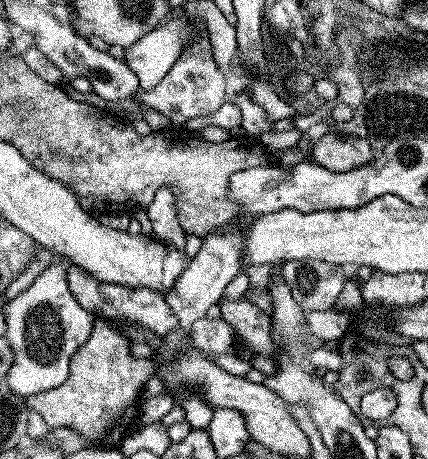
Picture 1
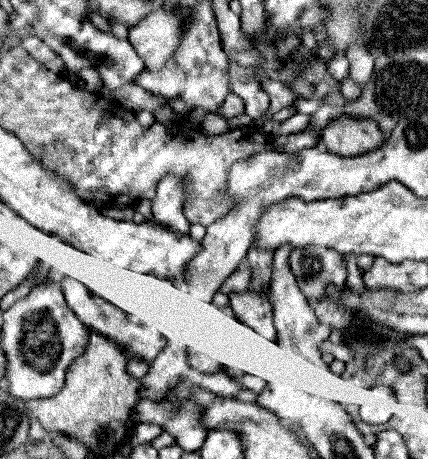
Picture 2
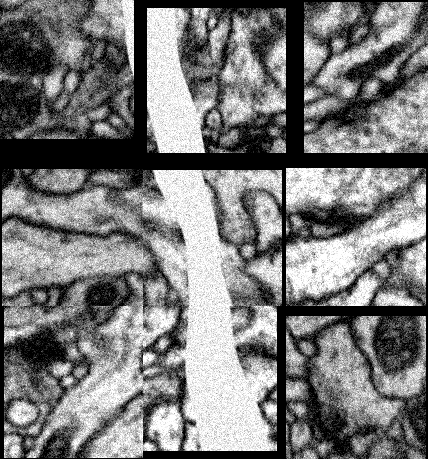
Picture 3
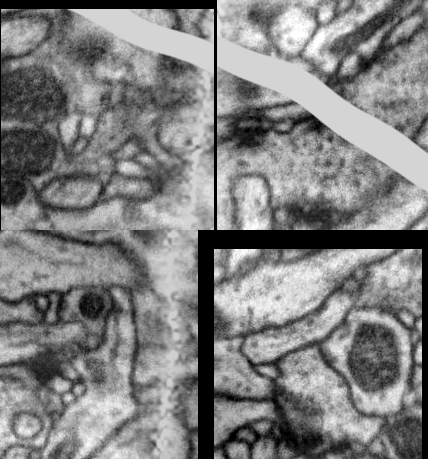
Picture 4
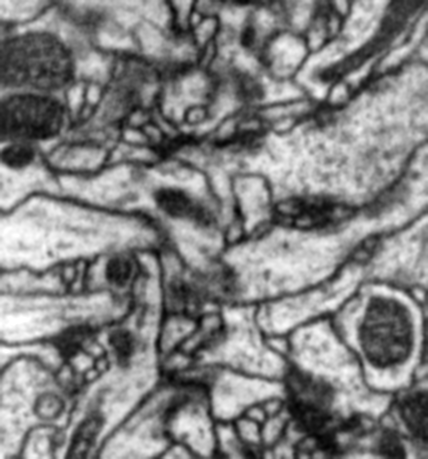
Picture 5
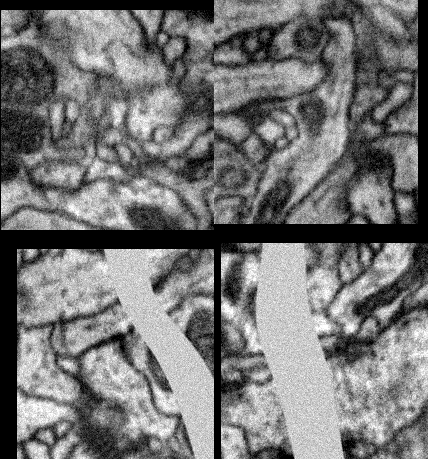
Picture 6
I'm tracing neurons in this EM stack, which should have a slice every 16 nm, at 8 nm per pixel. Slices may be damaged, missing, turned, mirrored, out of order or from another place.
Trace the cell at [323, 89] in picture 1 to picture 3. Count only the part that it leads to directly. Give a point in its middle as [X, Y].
[71, 82]

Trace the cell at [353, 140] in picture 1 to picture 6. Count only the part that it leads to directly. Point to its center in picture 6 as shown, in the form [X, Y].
[69, 176]

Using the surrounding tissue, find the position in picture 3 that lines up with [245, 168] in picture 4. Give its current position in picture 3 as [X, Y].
[249, 183]

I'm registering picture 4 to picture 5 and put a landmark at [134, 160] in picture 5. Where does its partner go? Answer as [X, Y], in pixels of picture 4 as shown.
[127, 194]

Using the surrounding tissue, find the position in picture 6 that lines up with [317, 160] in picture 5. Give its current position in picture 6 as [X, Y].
[343, 396]

